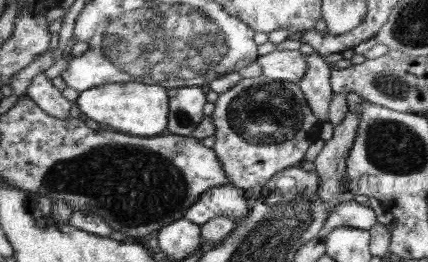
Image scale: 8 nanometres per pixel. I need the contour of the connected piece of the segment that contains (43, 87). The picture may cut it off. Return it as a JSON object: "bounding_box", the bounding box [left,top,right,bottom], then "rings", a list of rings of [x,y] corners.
{"bounding_box":[25,71,72,119],"rings":[[[44,71],[37,73],[25,93],[46,114],[57,119],[64,119],[70,115],[72,101],[67,100],[62,91],[52,85],[52,80]]]}

